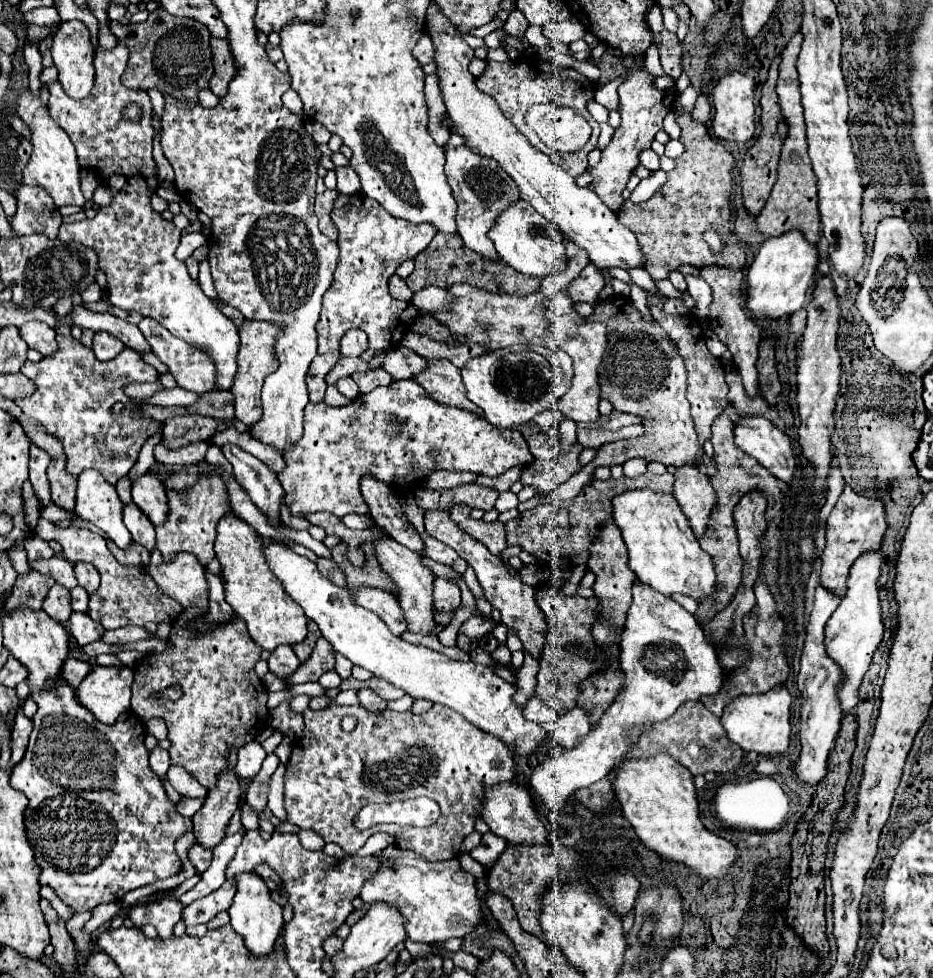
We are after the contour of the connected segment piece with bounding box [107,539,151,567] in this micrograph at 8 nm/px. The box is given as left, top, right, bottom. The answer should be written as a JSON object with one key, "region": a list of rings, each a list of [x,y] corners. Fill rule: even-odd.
{"region":[[[107,539],[107,545],[111,549],[111,553],[115,555],[115,559],[123,565],[137,565],[137,567],[145,567],[149,563],[149,551],[143,549],[143,545],[139,543],[131,543],[127,549],[119,549],[111,539]]]}

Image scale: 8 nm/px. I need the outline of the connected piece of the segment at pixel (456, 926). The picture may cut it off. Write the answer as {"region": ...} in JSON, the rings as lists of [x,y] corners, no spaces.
{"region":[[[397,845],[385,847],[383,851],[375,853],[375,857],[381,861],[381,867],[369,877],[367,885],[363,885],[359,897],[363,903],[395,903],[405,917],[405,929],[413,941],[433,943],[463,937],[481,921],[483,913],[475,891],[477,879],[461,869],[459,857],[431,863],[411,851],[399,849]]]}

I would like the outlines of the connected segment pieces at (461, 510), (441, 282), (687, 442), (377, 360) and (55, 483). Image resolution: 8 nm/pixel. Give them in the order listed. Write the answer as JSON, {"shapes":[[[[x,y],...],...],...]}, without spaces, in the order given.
{"shapes":[[[[455,505],[451,509],[451,519],[459,523],[459,527],[471,535],[475,541],[483,543],[495,557],[501,559],[501,553],[507,549],[507,539],[505,539],[505,527],[501,521],[495,523],[485,523],[485,521],[475,521],[469,517],[469,507],[465,505]]],[[[437,233],[433,241],[423,249],[415,259],[415,271],[405,279],[407,287],[413,293],[425,289],[429,285],[437,287],[451,287],[453,283],[469,283],[473,287],[491,291],[491,293],[509,293],[509,295],[531,295],[539,289],[539,277],[523,277],[503,261],[491,261],[487,257],[479,257],[479,253],[467,249],[463,239],[457,233]]],[[[609,297],[599,301],[587,321],[601,321],[607,325],[607,351],[599,365],[601,397],[613,403],[613,409],[643,419],[647,433],[635,439],[623,439],[601,445],[593,467],[623,465],[629,459],[643,457],[647,461],[659,461],[663,465],[681,467],[699,459],[707,465],[709,475],[715,475],[715,463],[697,445],[695,427],[689,415],[689,401],[685,399],[687,369],[683,357],[677,351],[675,341],[667,337],[663,327],[647,323],[643,315],[633,307],[629,297]]],[[[379,351],[371,361],[363,361],[363,359],[339,359],[339,363],[329,371],[329,375],[325,377],[329,385],[337,383],[341,377],[347,377],[347,375],[353,375],[355,371],[371,371],[371,369],[379,369],[381,363],[383,363],[383,357],[385,357],[387,351]]],[[[49,435],[45,441],[33,441],[33,443],[51,455],[49,483],[51,483],[53,503],[67,509],[67,511],[73,511],[77,479],[71,473],[67,473],[67,469],[65,469],[65,453],[63,453],[61,441]]]]}

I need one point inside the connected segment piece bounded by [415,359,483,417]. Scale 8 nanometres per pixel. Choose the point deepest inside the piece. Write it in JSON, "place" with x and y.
{"place":[441,379]}

